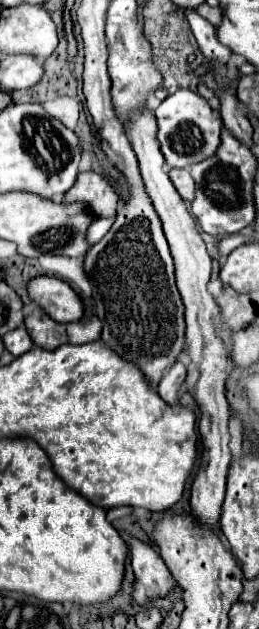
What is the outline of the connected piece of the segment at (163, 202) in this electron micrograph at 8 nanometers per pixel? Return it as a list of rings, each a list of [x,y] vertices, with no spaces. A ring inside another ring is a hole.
[[[137,111],[131,117],[131,131],[129,141],[133,145],[133,151],[139,159],[139,169],[143,175],[145,191],[153,201],[153,207],[157,215],[161,217],[165,237],[171,245],[171,255],[175,259],[175,277],[177,277],[177,289],[185,303],[185,319],[187,319],[187,353],[191,357],[191,365],[187,369],[187,391],[193,395],[201,409],[199,419],[199,435],[203,443],[203,455],[201,465],[193,481],[191,491],[191,511],[197,519],[207,523],[207,527],[215,529],[219,527],[219,515],[221,505],[225,499],[225,479],[231,463],[231,451],[229,451],[229,403],[225,397],[225,381],[229,377],[227,371],[227,349],[219,337],[217,327],[217,313],[219,307],[211,293],[207,291],[209,275],[211,275],[211,257],[205,249],[205,243],[201,239],[201,233],[197,231],[195,219],[189,215],[185,201],[175,191],[167,171],[165,171],[165,159],[159,151],[157,143],[157,119],[151,115],[151,111]]]

